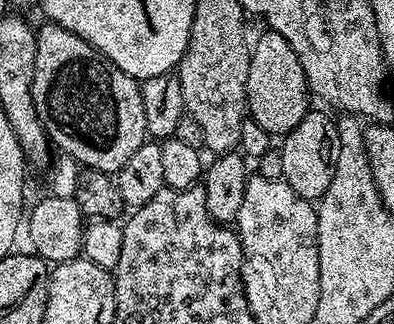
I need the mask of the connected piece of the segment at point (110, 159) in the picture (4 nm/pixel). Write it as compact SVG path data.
M43 23L35 34L35 58L33 59L33 83L31 94L37 107L37 115L45 127L50 144L56 150L78 161L80 166L102 173L118 174L129 155L148 140L145 127L145 103L141 103L140 82L125 75L104 53L99 53L85 39L65 31L65 27Z

